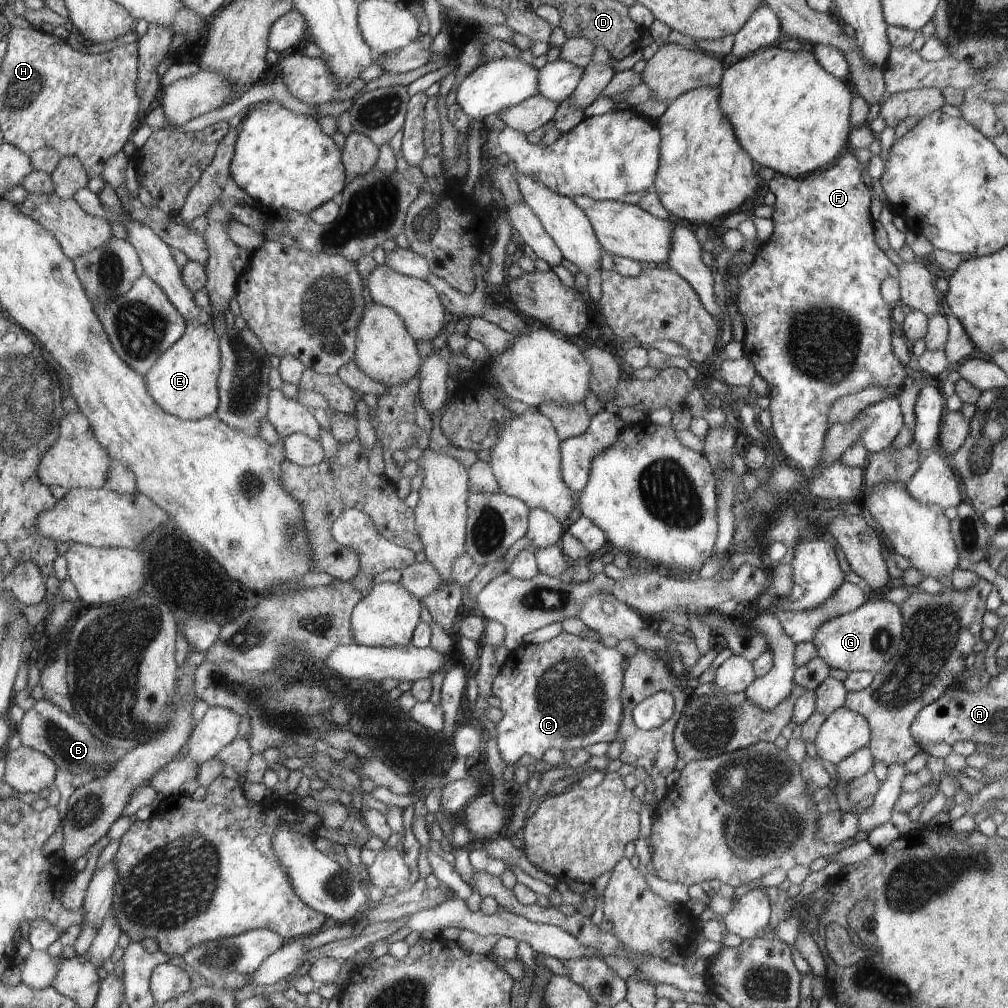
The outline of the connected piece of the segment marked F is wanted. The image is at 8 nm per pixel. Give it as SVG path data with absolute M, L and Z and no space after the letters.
M847 149L840 158L826 169L814 172L806 177L789 178L783 175L770 181L771 190L776 195L776 204L774 204L774 232L772 236L758 247L753 255L752 265L746 272L742 272L736 278L738 280L737 306L740 314L744 317L744 339L742 340L744 356L754 364L756 373L761 376L770 387L770 416L772 416L772 430L774 436L778 439L780 448L784 454L799 470L806 474L810 480L806 487L812 496L824 500L835 500L837 503L858 503L862 498L864 486L863 470L860 468L848 468L840 460L834 462L828 468L822 468L822 450L824 450L824 438L828 432L828 412L834 400L839 397L854 395L866 388L876 387L901 387L908 381L908 366L902 363L895 356L891 346L892 333L895 328L893 320L892 307L888 306L881 295L881 284L890 276L898 275L896 267L886 256L885 252L878 248L875 241L875 220L871 216L870 206L872 204L872 189L866 186L862 178L862 167L856 156Z

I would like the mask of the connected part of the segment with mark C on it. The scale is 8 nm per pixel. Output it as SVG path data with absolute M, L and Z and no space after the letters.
M562 631L556 638L541 645L526 645L506 653L492 693L499 698L502 718L495 723L496 742L505 763L514 764L524 755L532 756L536 768L542 765L546 750L557 748L562 753L572 748L585 748L599 741L612 743L622 720L622 654L593 639L572 636Z

